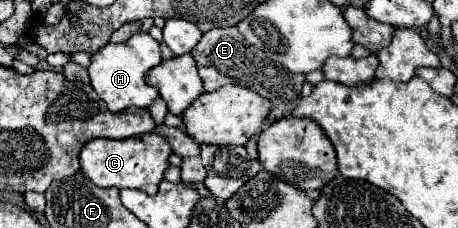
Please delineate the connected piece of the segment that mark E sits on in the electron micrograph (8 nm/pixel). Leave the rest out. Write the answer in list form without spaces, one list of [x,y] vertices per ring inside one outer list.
[[[236,26],[234,28],[214,28],[210,32],[204,32],[200,42],[196,44],[196,48],[190,54],[194,56],[194,60],[198,64],[198,74],[204,82],[206,92],[212,92],[224,84],[240,84],[240,86],[246,86],[246,88],[258,92],[260,96],[268,98],[274,104],[272,112],[266,118],[270,124],[276,118],[290,116],[302,98],[302,84],[306,82],[306,78],[302,74],[288,72],[280,64],[274,64],[274,60],[270,60],[264,52],[260,52],[260,48],[248,44]]]

